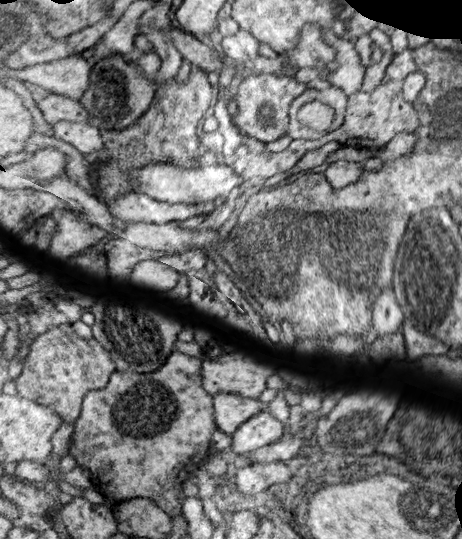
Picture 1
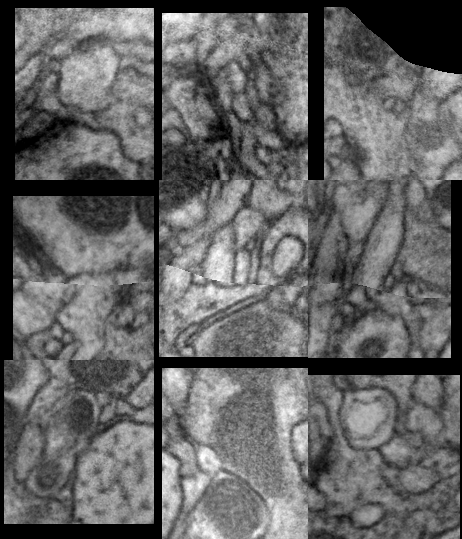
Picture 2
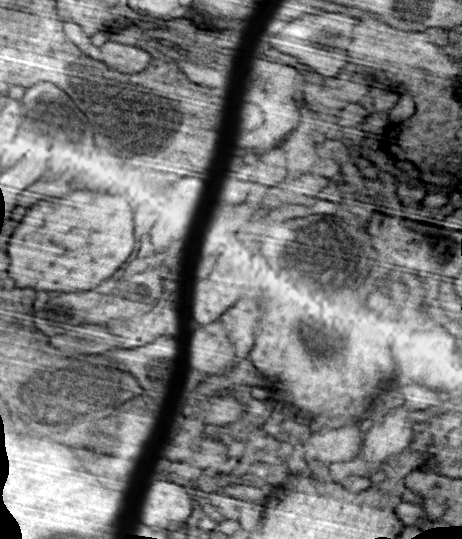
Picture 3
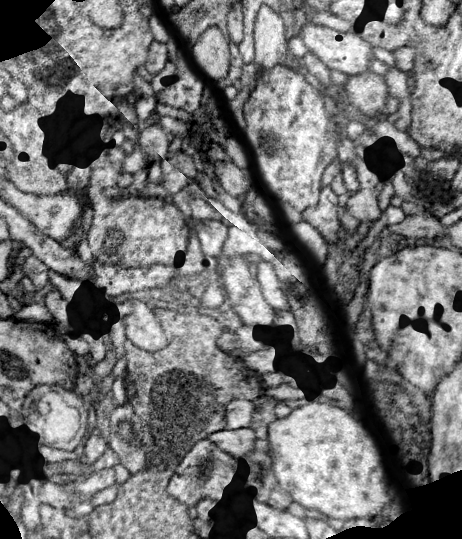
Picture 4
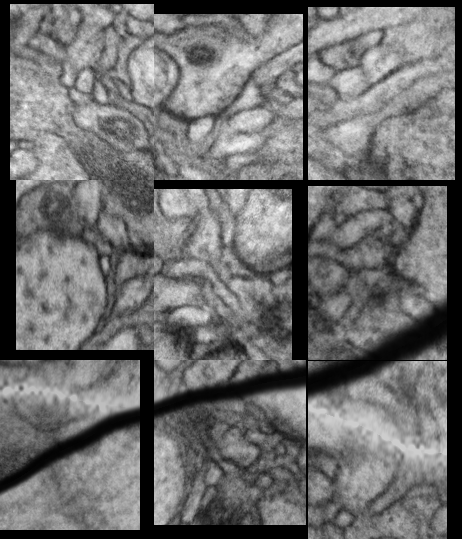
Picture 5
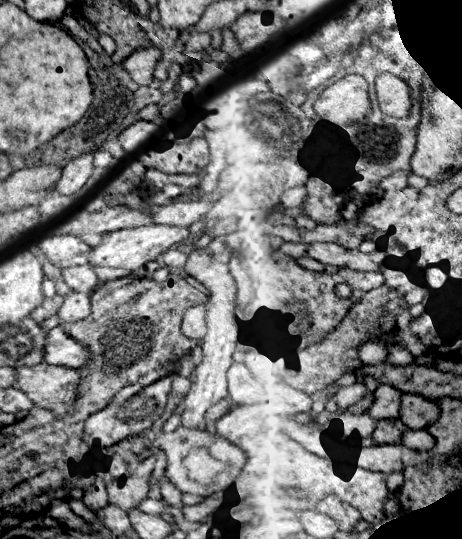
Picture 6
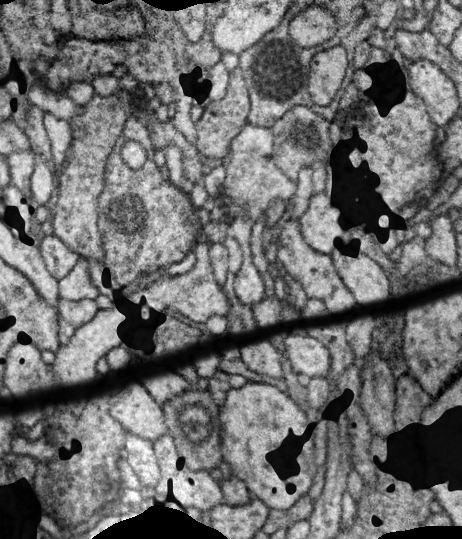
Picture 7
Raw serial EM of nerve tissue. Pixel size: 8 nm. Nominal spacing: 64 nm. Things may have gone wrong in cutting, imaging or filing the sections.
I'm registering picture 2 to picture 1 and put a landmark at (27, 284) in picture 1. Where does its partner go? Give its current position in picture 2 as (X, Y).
(233, 102)

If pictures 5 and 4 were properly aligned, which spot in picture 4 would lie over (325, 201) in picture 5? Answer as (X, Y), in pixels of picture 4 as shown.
(117, 199)

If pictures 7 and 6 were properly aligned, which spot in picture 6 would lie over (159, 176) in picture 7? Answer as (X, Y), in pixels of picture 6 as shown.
(313, 273)

